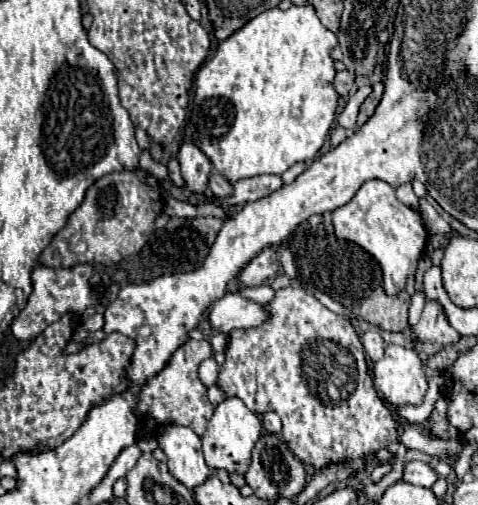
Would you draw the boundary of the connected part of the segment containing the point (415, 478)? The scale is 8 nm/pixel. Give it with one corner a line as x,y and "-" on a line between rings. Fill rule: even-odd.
409,461
405,465
405,471
403,471
403,479
411,485
417,485
417,487
431,487
439,477
435,473
433,467
429,467
427,463
421,463
421,461

